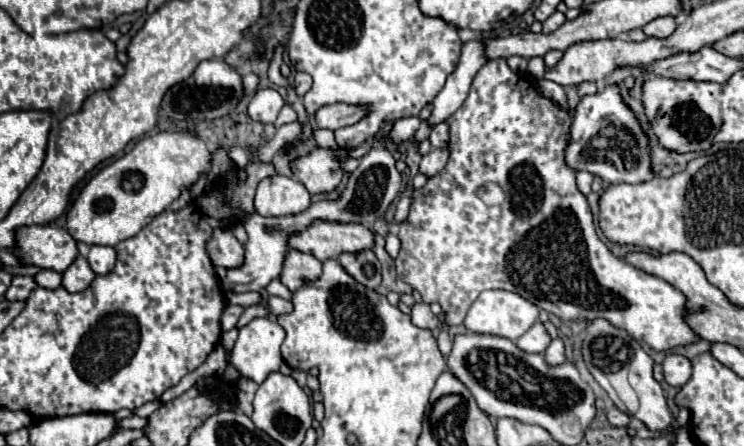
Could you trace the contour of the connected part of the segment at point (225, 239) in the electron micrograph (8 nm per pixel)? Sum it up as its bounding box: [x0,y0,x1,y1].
[206,227,244,269]

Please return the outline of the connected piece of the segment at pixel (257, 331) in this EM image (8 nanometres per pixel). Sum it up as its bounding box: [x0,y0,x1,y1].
[228,317,284,383]

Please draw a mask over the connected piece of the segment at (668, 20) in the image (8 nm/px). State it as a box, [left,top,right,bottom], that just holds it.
[644,17,678,39]

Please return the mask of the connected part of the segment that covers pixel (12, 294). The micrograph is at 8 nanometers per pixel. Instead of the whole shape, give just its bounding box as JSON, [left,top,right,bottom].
[6,275,38,301]

